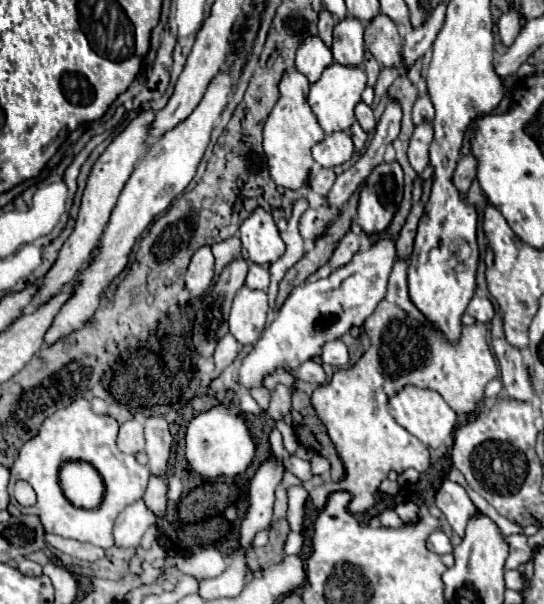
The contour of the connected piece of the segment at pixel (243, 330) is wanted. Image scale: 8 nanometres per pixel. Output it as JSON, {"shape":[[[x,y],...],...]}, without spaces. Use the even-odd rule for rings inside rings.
{"shape":[[[242,287],[230,311],[230,333],[236,337],[240,345],[254,343],[266,325],[268,313],[268,295],[266,291],[252,291],[250,287]]]}

